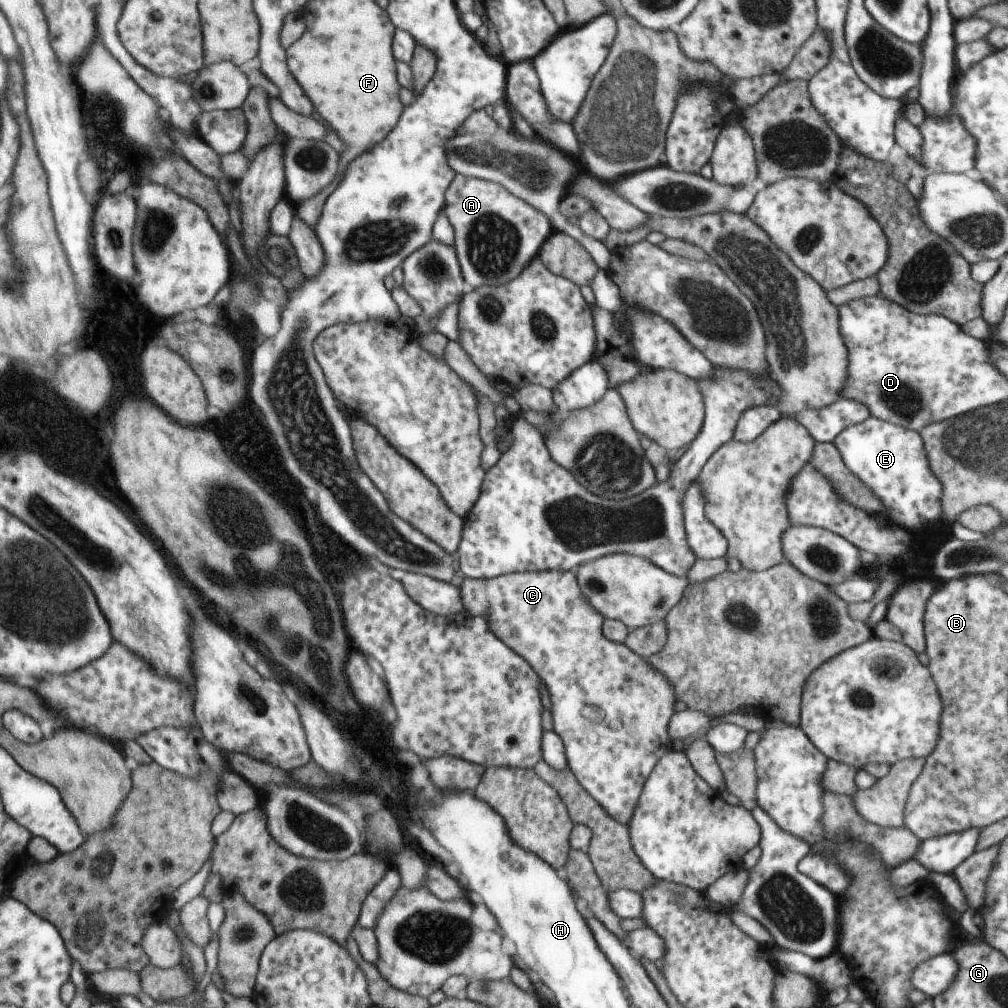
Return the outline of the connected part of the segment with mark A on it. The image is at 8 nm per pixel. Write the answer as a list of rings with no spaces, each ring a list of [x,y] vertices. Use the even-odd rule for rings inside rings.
[[[456,173],[447,188],[447,201],[442,213],[454,232],[454,248],[467,289],[495,287],[519,276],[523,268],[537,256],[542,244],[554,231],[548,217],[521,198],[509,193],[499,183]]]

